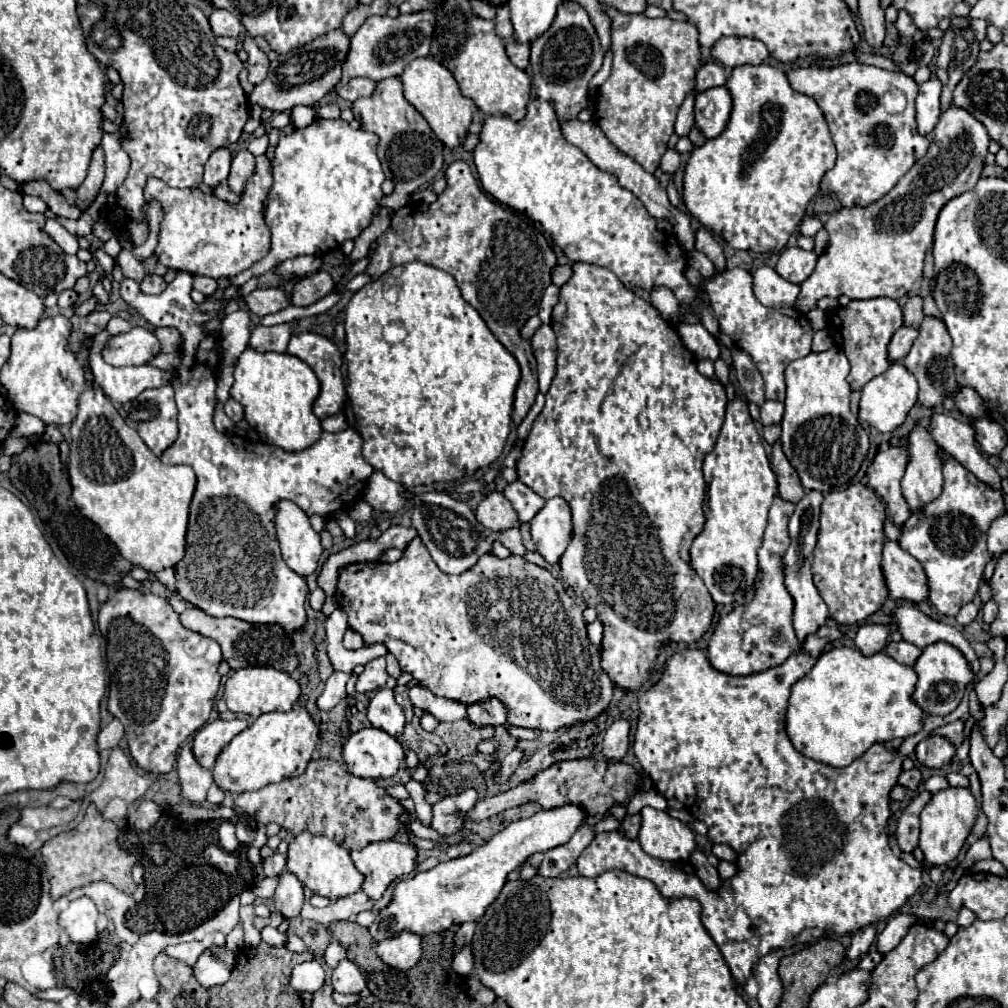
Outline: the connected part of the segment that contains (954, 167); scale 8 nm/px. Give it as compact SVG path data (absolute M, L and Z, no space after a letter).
M956 106L942 112L930 136L932 144L928 154L918 160L886 196L870 206L840 208L830 214L824 224L830 242L826 252L818 258L812 276L800 284L802 290L796 300L800 312L810 312L824 296L838 298L844 294L850 300L888 296L898 300L920 288L924 256L926 250L932 248L936 218L948 200L974 190L990 142L984 124Z

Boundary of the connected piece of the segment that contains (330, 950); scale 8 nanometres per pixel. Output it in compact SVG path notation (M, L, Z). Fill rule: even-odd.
M332 940L332 942L326 946L326 950L324 950L324 962L326 962L330 968L334 968L344 956L346 956L344 948L340 948L340 944L336 944L334 940Z

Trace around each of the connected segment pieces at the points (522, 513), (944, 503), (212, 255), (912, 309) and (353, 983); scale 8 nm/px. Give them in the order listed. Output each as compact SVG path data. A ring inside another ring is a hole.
M522 482L506 484L502 494L512 502L514 510L518 512L518 522L520 524L530 522L536 516L536 512L544 506L544 500L536 492L532 492L526 484L522 484Z
M950 458L944 464L944 488L942 494L928 502L922 510L914 512L902 526L900 548L910 552L926 570L930 602L938 612L956 616L958 610L972 602L978 592L984 566L988 564L986 532L994 518L1002 516L1004 494L990 484L978 480L958 460Z
M264 154L256 158L256 172L252 174L244 192L240 194L238 204L228 204L228 202L216 198L214 194L204 194L198 188L176 190L156 178L148 178L146 188L144 188L146 202L156 198L156 200L160 200L160 204L164 208L164 220L160 224L160 244L156 248L158 260L164 266L174 268L174 270L186 270L190 274L202 274L202 276L212 276L212 278L236 276L242 270L248 270L252 264L262 260L270 250L270 230L264 224L264 214L262 214L270 186L272 186L272 170L270 170L270 160Z
M912 296L904 306L904 324L912 326L912 328L920 328L922 320L924 320L922 298L920 296Z
M342 960L332 974L332 986L340 994L360 994L366 988L366 980L362 972L350 960Z

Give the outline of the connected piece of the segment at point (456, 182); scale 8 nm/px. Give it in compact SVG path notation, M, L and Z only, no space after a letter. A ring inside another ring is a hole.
M462 160L452 162L446 170L446 182L448 182L448 186L436 198L436 202L408 204L408 206L394 212L390 228L376 240L378 248L372 254L366 272L376 280L378 276L382 276L384 272L388 272L394 266L418 260L418 262L424 262L428 266L434 266L434 268L440 268L440 270L452 274L462 290L464 300L470 302L480 312L480 316L484 318L488 328L494 332L494 336L518 360L520 382L518 382L516 394L514 394L512 422L520 424L524 420L524 416L528 414L530 406L534 404L534 398L538 394L538 384L536 384L536 360L532 356L530 342L522 340L518 332L520 332L520 326L524 324L524 320L538 314L542 292L550 284L550 270L556 266L556 256L554 256L550 244L546 242L542 230L538 228L538 224L532 222L528 216L524 216L522 212L510 210L510 208L498 204L496 200L488 198L486 192L480 188L478 180L474 178L474 174L470 174L470 168L466 162L462 162Z

